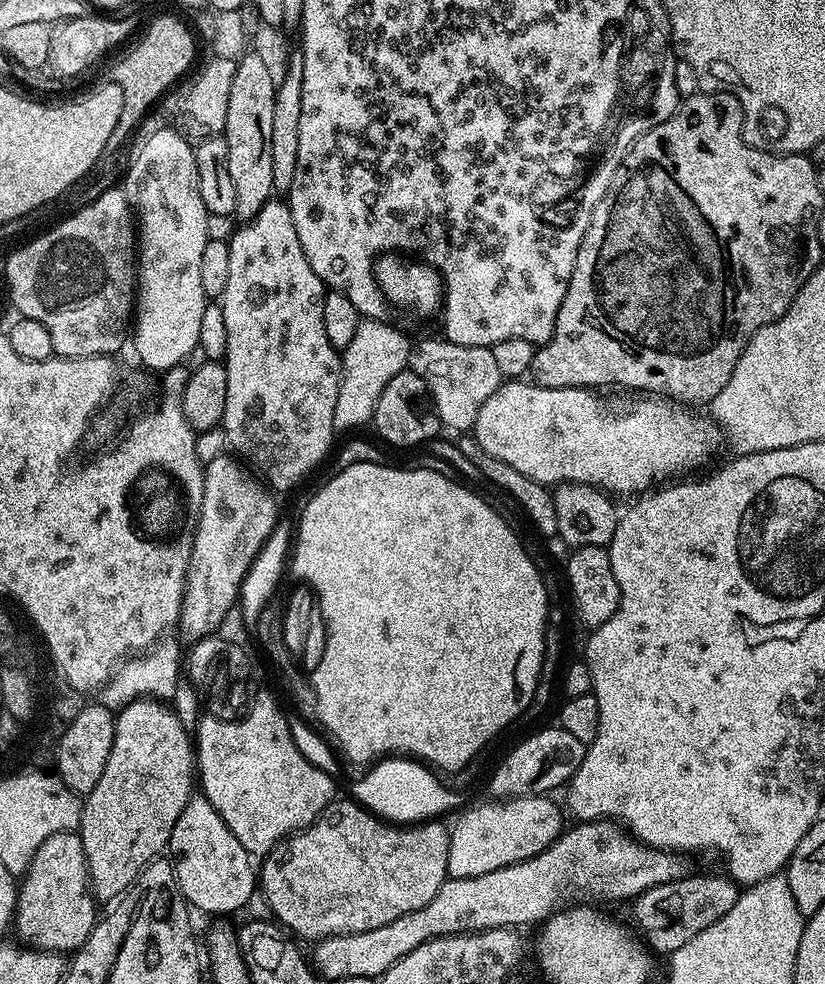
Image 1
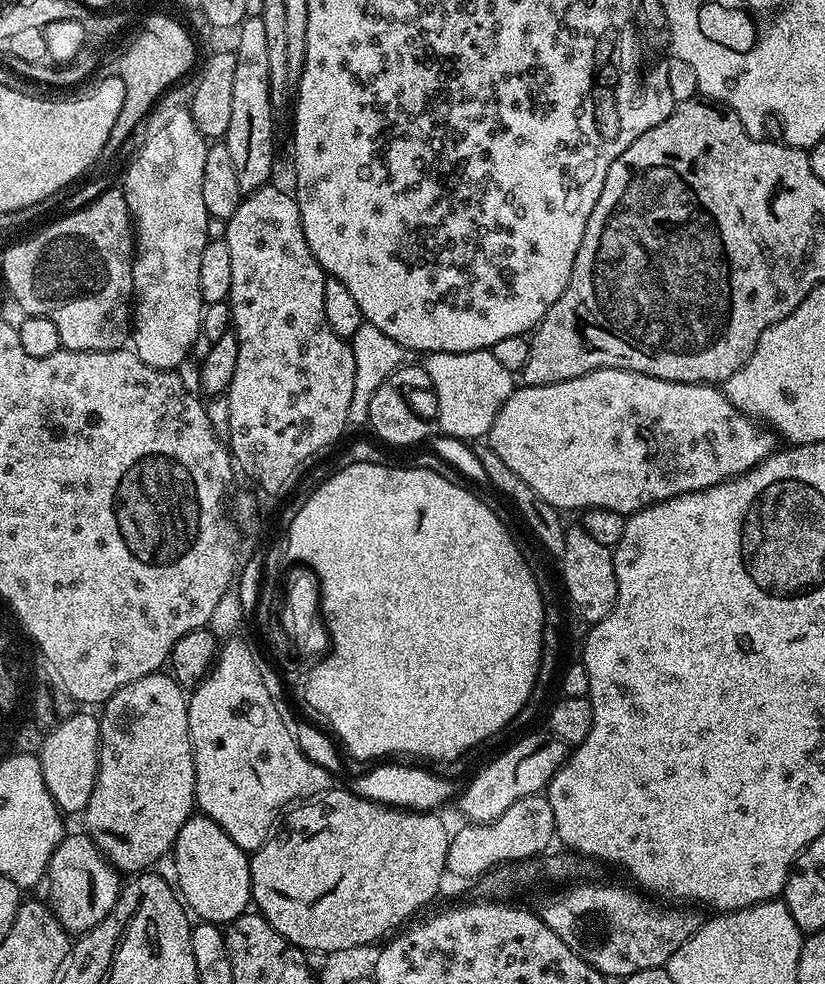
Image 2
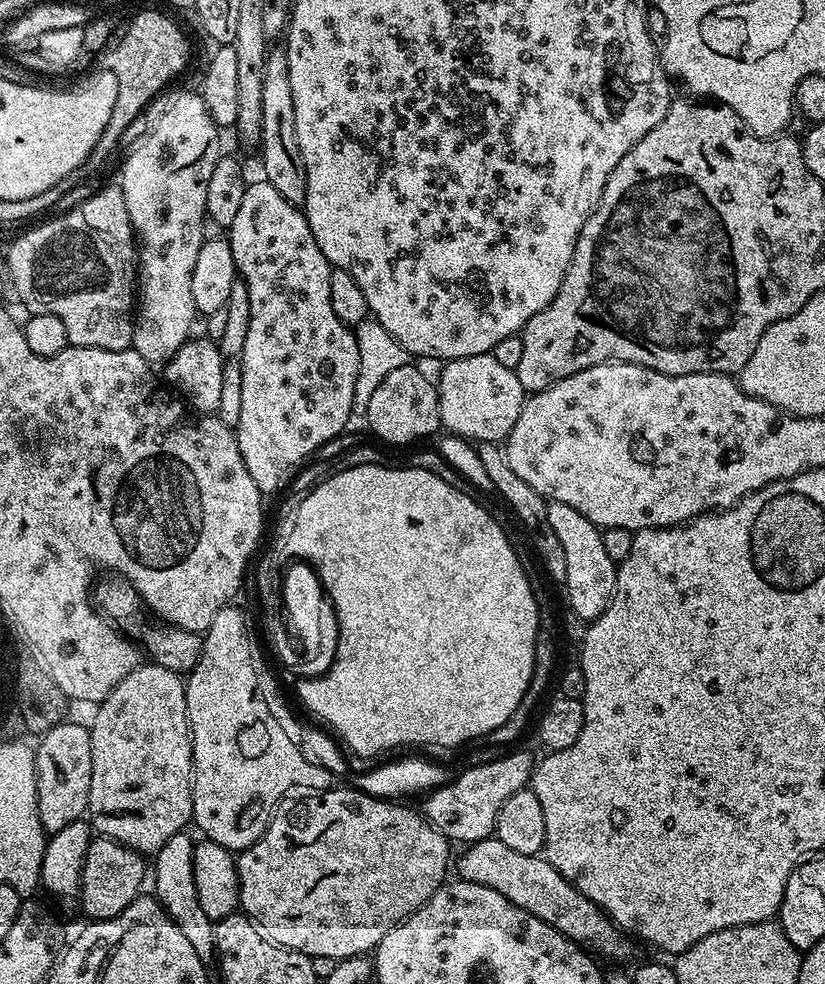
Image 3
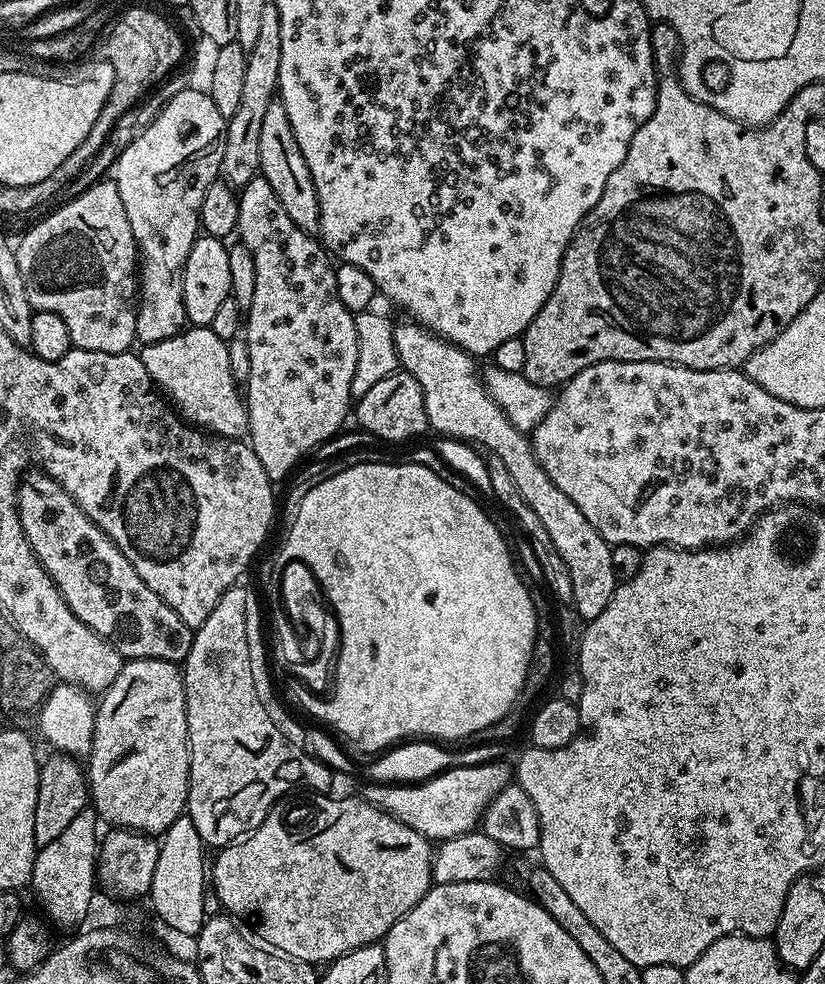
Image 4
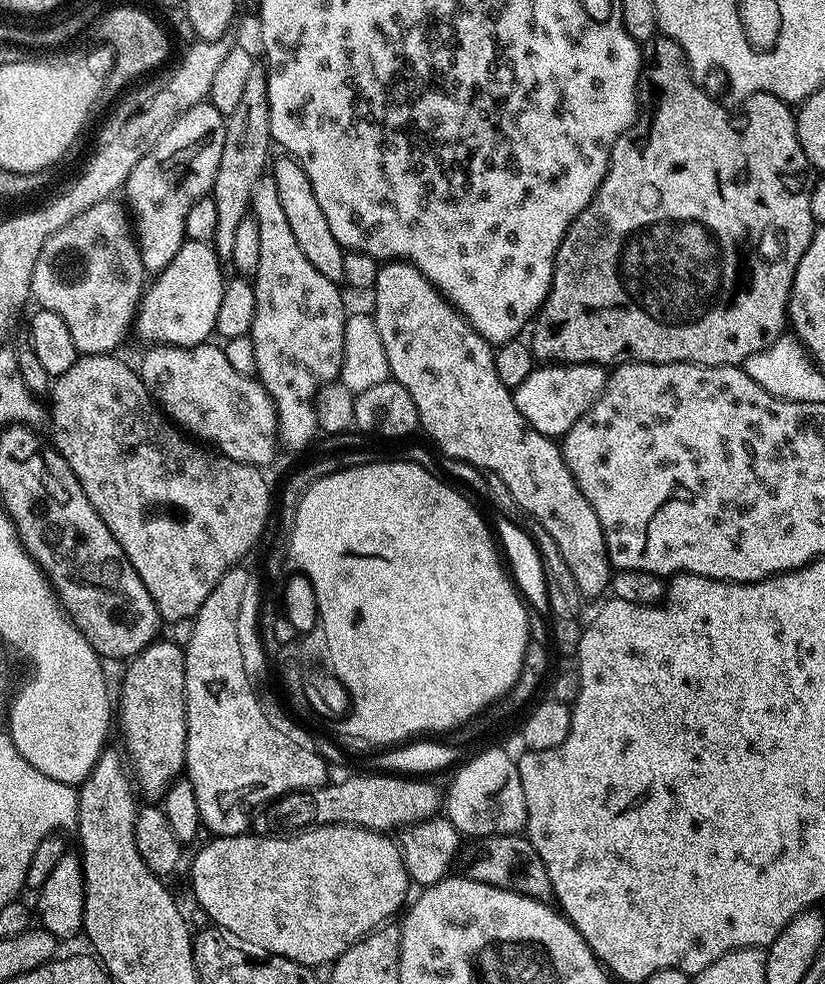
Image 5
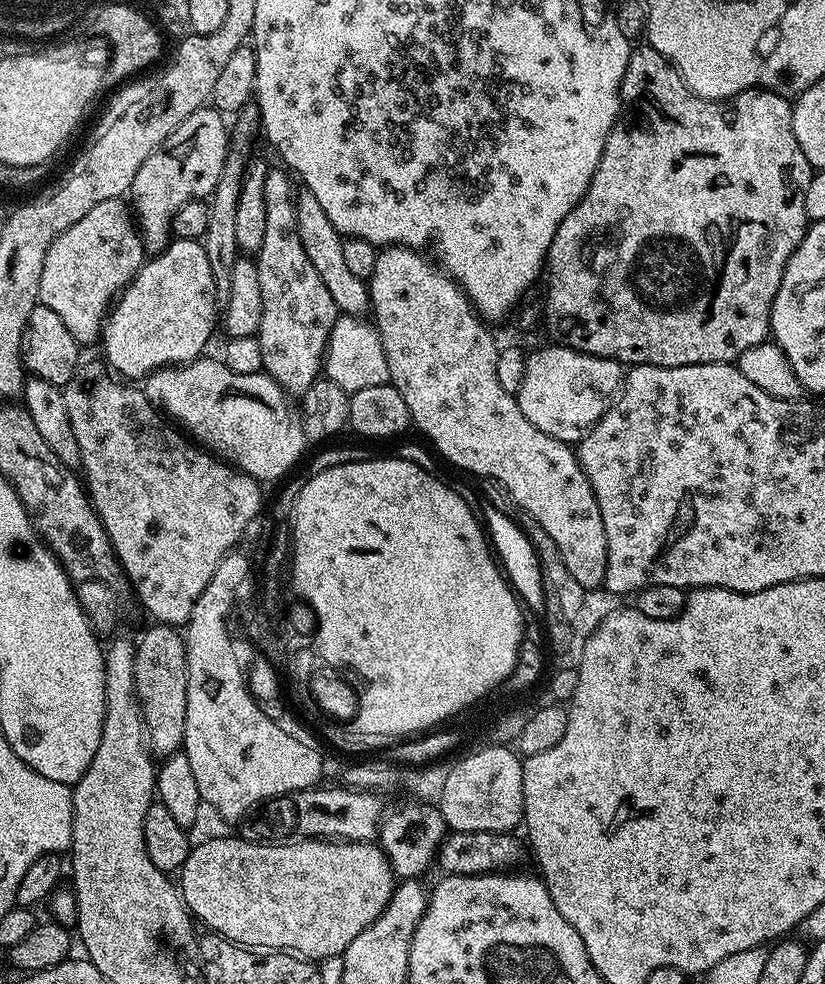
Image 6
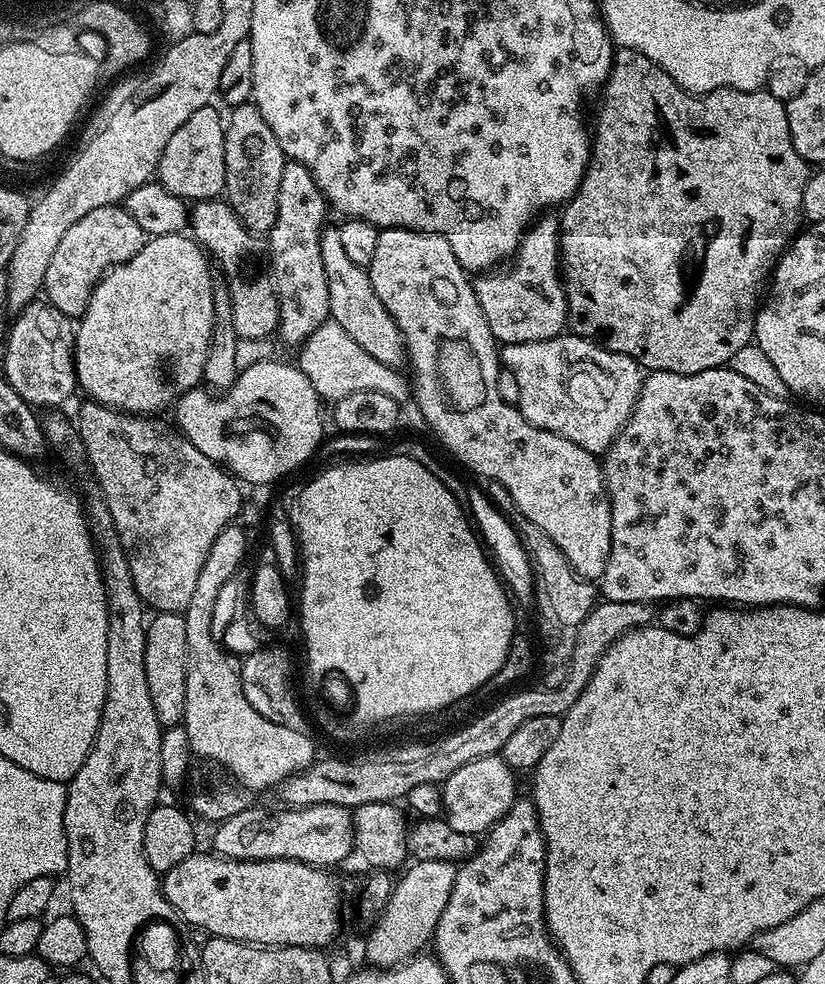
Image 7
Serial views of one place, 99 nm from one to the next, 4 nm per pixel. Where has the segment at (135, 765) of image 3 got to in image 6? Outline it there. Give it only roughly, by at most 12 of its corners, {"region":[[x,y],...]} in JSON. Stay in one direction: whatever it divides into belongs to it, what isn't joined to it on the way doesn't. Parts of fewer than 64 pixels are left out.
{"region":[[173,625],[136,644],[134,682],[149,749],[184,742],[188,655]]}

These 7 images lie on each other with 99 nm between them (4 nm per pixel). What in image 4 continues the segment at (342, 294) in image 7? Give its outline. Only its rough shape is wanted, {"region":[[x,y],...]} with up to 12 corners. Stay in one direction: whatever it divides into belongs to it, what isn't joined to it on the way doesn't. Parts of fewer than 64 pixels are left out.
{"region":[[284,104],[258,133],[259,175],[294,226],[320,227],[310,166]]}

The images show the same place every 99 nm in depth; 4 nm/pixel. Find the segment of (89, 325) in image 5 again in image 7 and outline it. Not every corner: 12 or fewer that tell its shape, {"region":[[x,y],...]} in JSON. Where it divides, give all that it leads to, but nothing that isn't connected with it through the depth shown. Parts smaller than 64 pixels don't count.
{"region":[[120,204],[78,218],[42,289],[69,318],[146,242]]}

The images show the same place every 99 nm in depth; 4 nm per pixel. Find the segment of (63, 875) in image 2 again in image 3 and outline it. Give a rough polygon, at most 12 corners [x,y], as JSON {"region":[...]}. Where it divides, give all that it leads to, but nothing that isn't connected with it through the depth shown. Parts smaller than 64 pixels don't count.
{"region":[[97,835],[81,870],[89,921],[141,895],[145,857]]}

